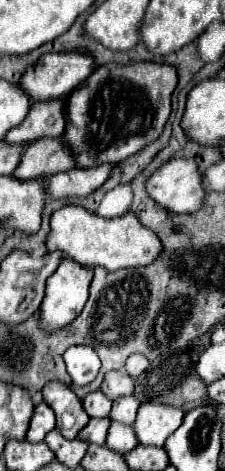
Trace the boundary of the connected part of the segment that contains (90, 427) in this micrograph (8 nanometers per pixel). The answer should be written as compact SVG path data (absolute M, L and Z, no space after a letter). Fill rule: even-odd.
M104 417L104 419L90 419L88 425L78 433L80 439L88 441L88 443L98 443L98 445L104 445L106 443L106 431L110 427L110 419Z

